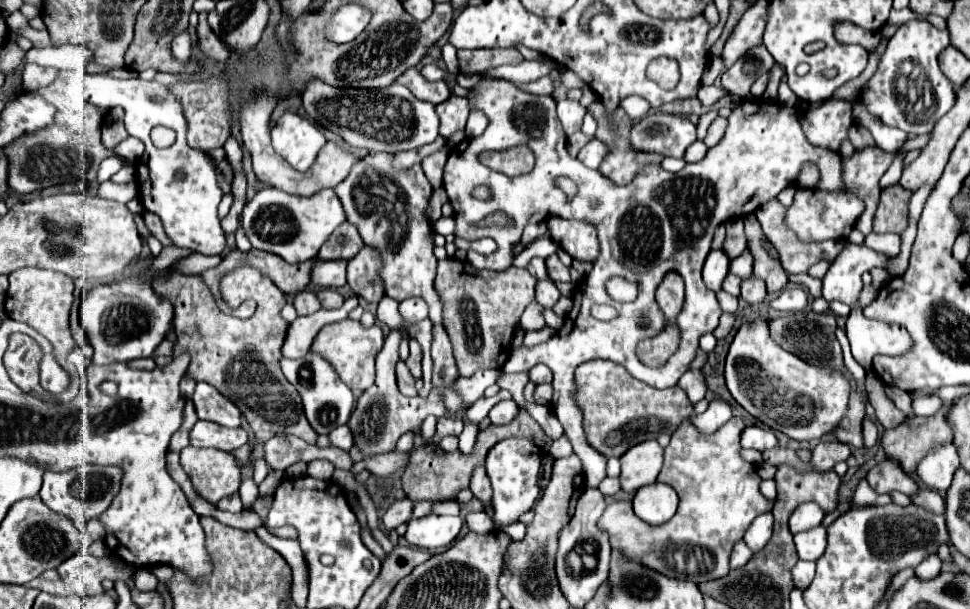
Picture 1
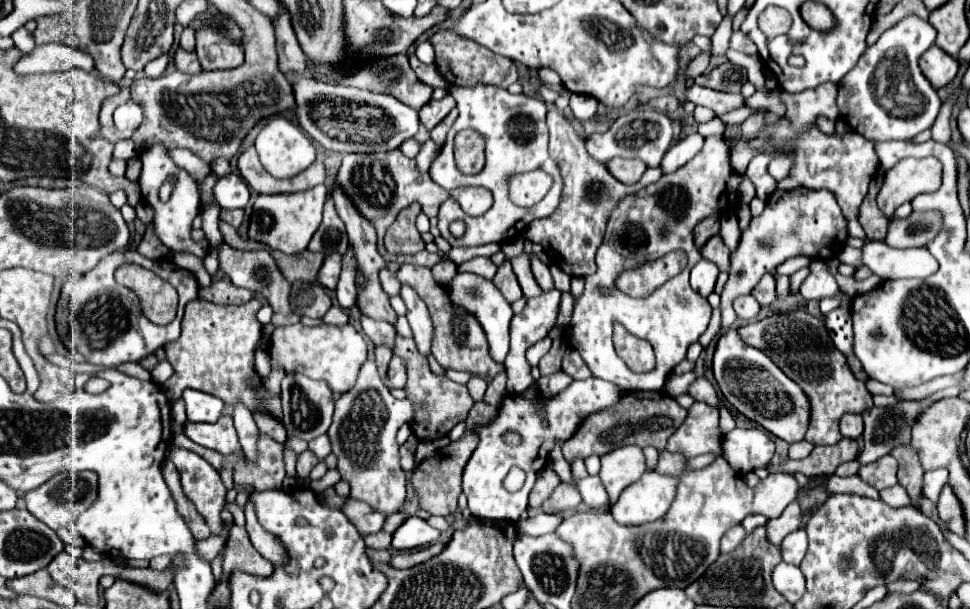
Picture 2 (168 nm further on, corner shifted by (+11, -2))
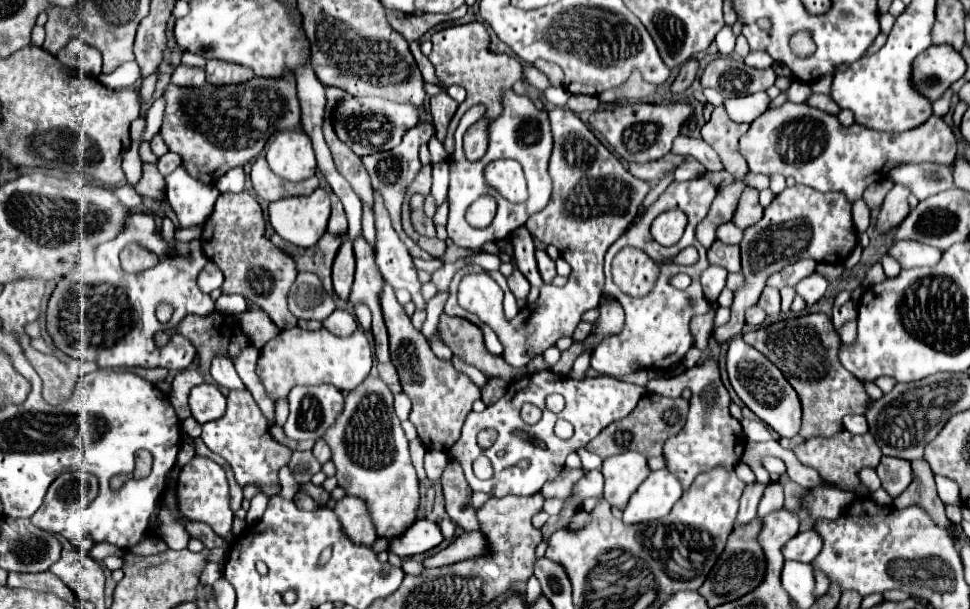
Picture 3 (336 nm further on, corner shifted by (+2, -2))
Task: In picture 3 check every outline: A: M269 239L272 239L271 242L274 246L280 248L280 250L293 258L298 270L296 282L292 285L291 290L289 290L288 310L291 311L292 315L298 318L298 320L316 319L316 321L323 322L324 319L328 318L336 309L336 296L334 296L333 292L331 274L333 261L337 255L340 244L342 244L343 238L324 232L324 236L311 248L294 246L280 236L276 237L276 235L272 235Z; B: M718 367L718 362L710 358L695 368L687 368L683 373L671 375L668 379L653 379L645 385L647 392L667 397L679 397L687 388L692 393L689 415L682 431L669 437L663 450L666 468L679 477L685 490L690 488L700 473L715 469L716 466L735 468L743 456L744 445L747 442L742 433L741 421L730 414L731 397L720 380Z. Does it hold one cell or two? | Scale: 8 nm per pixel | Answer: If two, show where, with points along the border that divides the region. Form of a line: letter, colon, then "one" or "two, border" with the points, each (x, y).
A: two, border (298, 272), (311, 271), (319, 279), (322, 286), (329, 293), (333, 294)
B: one

